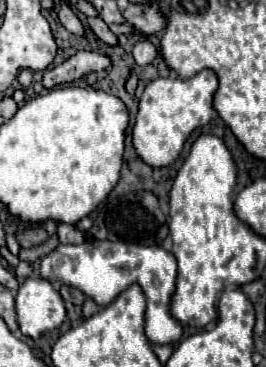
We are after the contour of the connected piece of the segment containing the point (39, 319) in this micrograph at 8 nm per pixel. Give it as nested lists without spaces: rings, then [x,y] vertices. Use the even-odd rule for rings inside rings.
[[[28,277],[16,293],[16,313],[20,331],[26,337],[40,337],[44,331],[56,329],[66,317],[66,307],[50,281]]]

